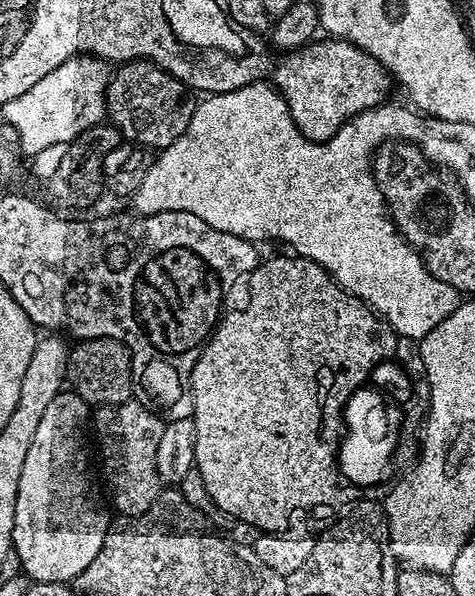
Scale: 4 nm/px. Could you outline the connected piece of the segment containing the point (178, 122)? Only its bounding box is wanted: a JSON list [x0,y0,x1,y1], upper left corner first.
[106,60,196,150]

